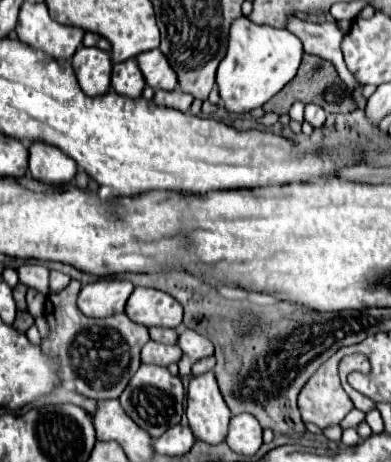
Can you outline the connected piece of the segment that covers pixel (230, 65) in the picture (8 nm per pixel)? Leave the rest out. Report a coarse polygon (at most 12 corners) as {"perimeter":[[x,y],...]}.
{"perimeter":[[231,24],[217,68],[223,106],[263,106],[303,54],[289,30]]}

